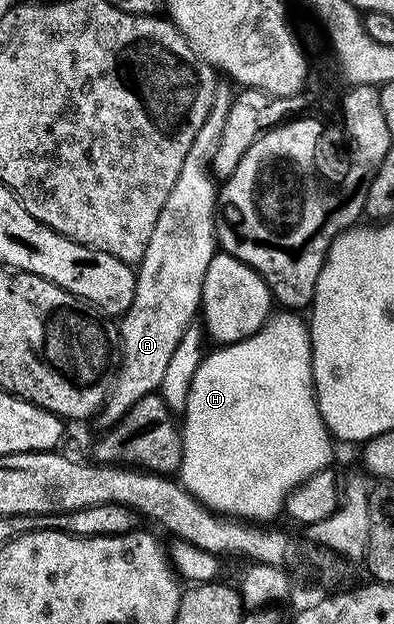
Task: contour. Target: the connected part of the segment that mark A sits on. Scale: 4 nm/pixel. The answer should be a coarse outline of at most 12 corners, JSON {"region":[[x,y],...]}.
{"region":[[230,86],[181,165],[137,264],[102,411],[154,395],[217,253],[209,166]]}

